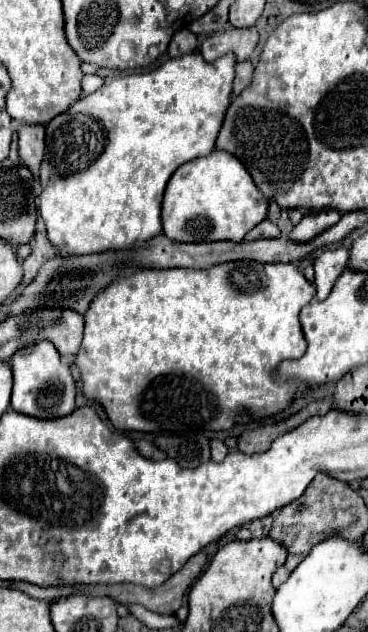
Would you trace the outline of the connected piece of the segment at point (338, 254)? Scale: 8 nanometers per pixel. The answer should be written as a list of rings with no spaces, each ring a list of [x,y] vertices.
[[[336,247],[336,249],[324,249],[314,259],[314,271],[316,271],[316,297],[326,299],[336,283],[336,279],[342,275],[348,263],[348,249]]]

